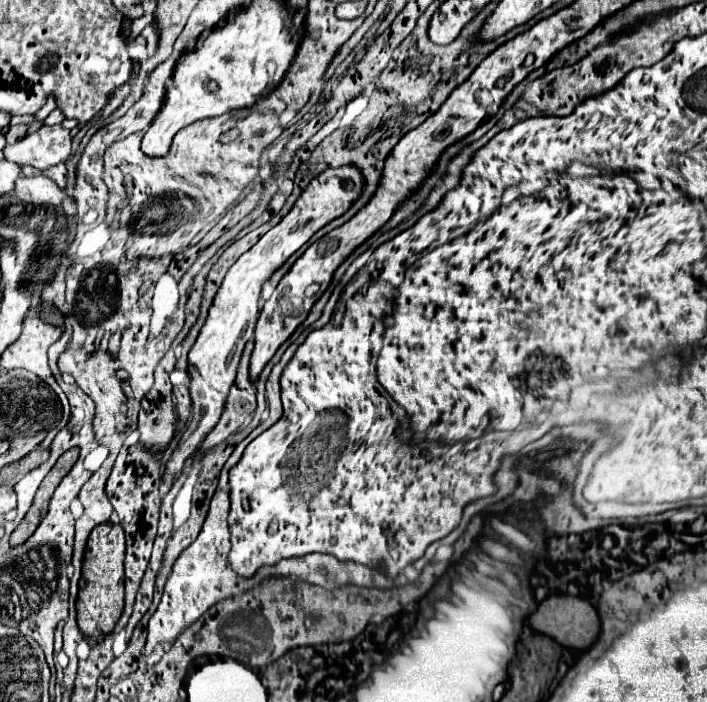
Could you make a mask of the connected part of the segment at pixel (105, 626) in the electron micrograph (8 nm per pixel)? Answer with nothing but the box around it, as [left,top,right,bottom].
[77,524,125,642]

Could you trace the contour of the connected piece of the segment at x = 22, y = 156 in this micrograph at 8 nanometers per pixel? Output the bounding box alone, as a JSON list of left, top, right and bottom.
[5,126,71,170]

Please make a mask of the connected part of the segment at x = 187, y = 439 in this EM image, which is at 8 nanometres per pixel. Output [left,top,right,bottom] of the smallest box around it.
[161,166,363,486]

